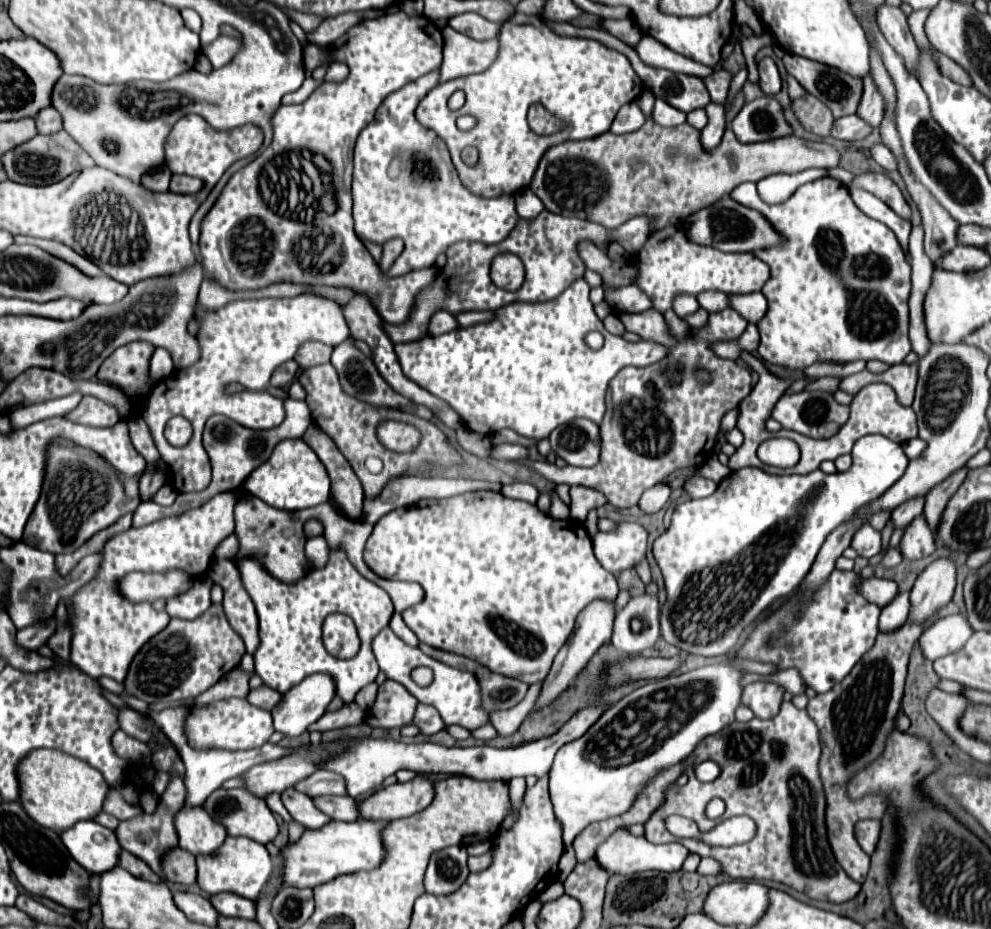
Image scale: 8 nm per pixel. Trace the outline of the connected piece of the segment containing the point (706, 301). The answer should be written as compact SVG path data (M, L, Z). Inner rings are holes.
M702 292L702 296L696 296L696 300L708 312L720 312L728 308L728 296L724 292Z

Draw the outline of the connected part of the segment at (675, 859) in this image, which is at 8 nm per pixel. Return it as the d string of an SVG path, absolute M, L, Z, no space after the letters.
M626 828L616 830L596 852L596 860L610 872L610 874L634 874L644 870L662 870L662 872L676 872L682 868L690 852L680 842L670 844L652 844L644 836L632 836Z

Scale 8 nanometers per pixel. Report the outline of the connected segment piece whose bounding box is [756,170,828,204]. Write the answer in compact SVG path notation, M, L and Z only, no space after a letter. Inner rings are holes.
M804 170L798 174L774 174L768 178L762 178L758 186L758 194L766 204L780 204L788 200L796 188L800 188L806 182L824 178L828 172L826 170Z

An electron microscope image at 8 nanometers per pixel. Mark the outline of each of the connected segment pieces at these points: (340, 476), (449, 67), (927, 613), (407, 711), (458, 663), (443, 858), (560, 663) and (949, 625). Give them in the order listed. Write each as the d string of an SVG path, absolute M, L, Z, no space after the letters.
M310 424L310 428L304 432L302 440L310 444L310 448L316 452L320 462L326 466L326 472L332 480L332 498L334 506L352 520L358 520L362 516L362 500L364 500L364 490L350 468L348 460L342 456L334 440L326 436L316 424Z
M450 26L442 30L442 38L444 38L444 60L440 66L442 72L440 82L486 70L496 60L500 48L498 40L476 42Z
M934 560L916 578L910 590L910 620L926 622L942 606L946 606L954 594L956 568L950 560Z
M386 680L378 688L374 706L366 712L366 724L372 728L402 728L412 722L418 700L398 682Z
M420 644L420 650L426 656L430 656L430 658L434 658L434 660L446 664L446 666L452 666L452 668L474 674L478 684L480 684L482 708L488 714L492 714L496 710L508 710L508 708L516 706L528 690L528 684L524 684L520 680L514 680L514 678L506 678L502 674L494 674L494 672L490 672L488 668L480 666L478 662L474 662L470 658L450 654L450 652L442 652L442 650L436 650L436 648L426 646L426 644Z
M448 846L434 852L434 856L430 856L430 864L424 878L426 892L438 896L456 892L468 876L466 858L468 854L464 846Z
M594 600L594 604L588 604L588 606L580 612L580 616L578 616L578 620L576 620L574 632L570 634L570 638L566 640L566 644L562 646L562 650L560 650L560 652L556 654L556 658L554 658L554 664L552 664L552 668L550 668L550 674L548 674L546 680L544 680L542 694L540 694L538 702L536 702L536 708L548 704L550 700L554 700L554 698L576 678L576 674L586 666L586 662L590 660L590 656L592 656L606 640L610 640L614 616L616 616L616 602L614 602L614 600Z
M952 614L938 618L930 628L926 628L918 640L922 656L926 660L936 660L942 656L948 656L952 652L958 652L966 644L966 640L972 636L972 628L962 614Z

